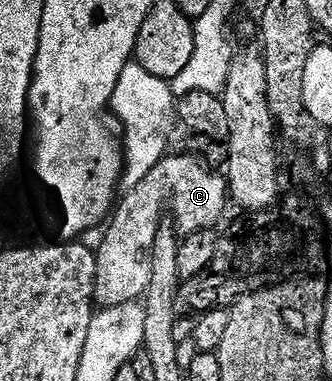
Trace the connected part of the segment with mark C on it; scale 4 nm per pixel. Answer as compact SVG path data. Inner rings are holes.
M164 157L153 171L149 171L149 175L145 175L145 179L141 179L141 183L137 183L137 187L124 195L110 214L103 242L95 249L95 305L104 310L138 302L146 294L149 275L153 275L153 239L157 239L157 231L164 224L163 208L170 197L178 232L183 235L215 229L229 206L226 176L222 172L214 173L195 157Z

